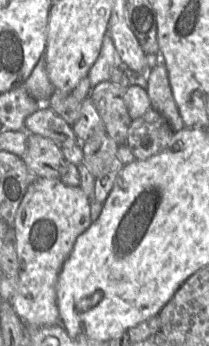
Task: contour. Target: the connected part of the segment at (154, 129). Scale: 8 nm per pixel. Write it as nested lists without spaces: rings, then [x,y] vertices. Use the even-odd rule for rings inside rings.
[[[150,107],[143,116],[132,120],[128,129],[126,144],[136,160],[145,160],[168,148],[174,133],[167,120],[158,111]]]

